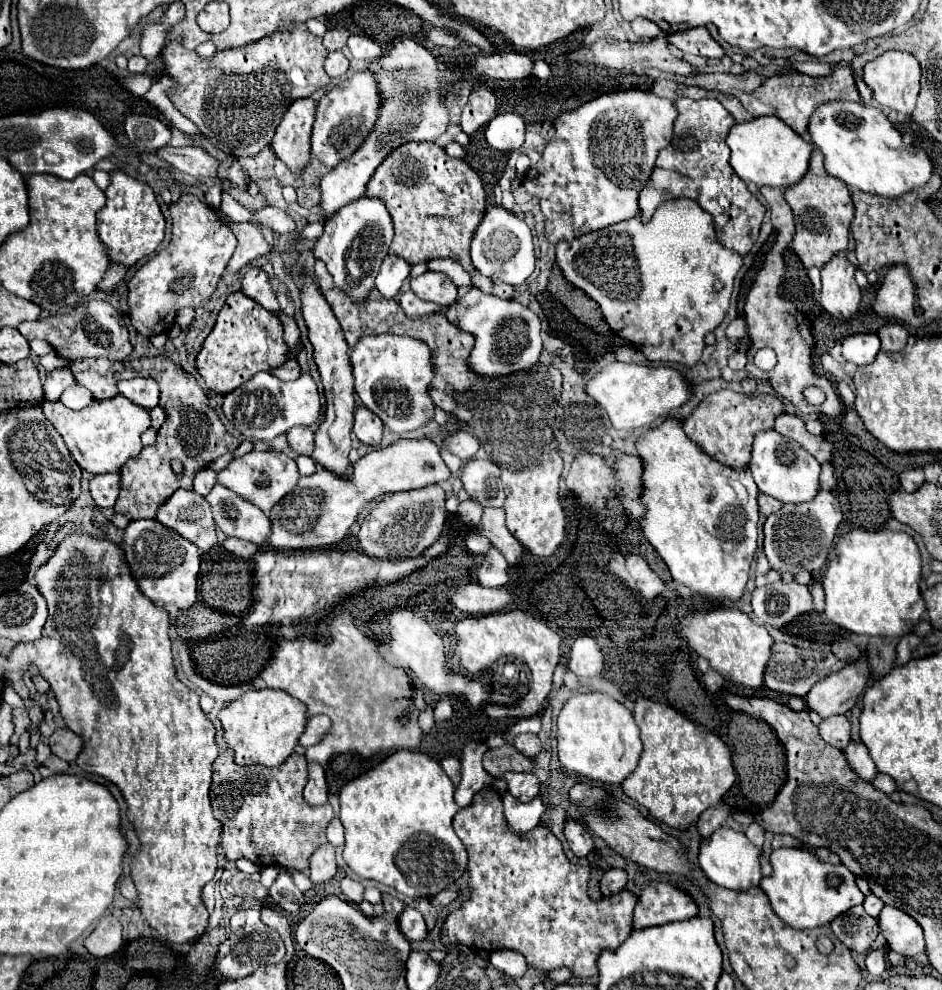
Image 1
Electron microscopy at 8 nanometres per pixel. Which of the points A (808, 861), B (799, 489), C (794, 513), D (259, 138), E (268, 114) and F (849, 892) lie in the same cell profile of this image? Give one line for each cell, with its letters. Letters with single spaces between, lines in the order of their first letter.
A F
B
C
D E

